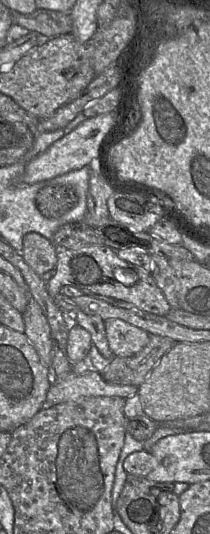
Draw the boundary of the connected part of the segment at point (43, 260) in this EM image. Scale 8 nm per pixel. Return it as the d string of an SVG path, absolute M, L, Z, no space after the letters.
M28 233L23 238L23 260L40 277L55 270L58 250L47 238L38 233Z

